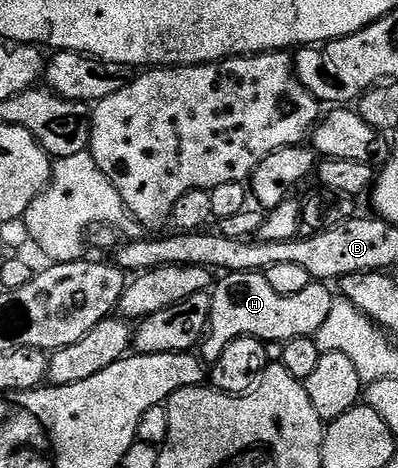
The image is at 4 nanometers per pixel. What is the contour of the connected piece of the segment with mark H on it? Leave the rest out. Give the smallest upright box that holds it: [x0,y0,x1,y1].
[200,272,335,363]

